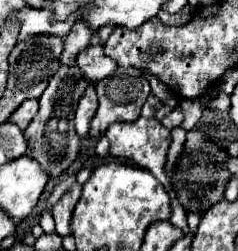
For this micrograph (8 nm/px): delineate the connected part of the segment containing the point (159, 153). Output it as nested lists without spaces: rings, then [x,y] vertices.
[[[140,117],[132,123],[112,123],[112,127],[108,127],[108,131],[106,131],[106,137],[110,139],[110,155],[132,159],[136,165],[148,169],[166,189],[170,189],[170,181],[164,173],[166,153],[168,153],[168,147],[172,143],[170,133],[172,133],[172,129],[164,129],[164,125],[158,119]]]

